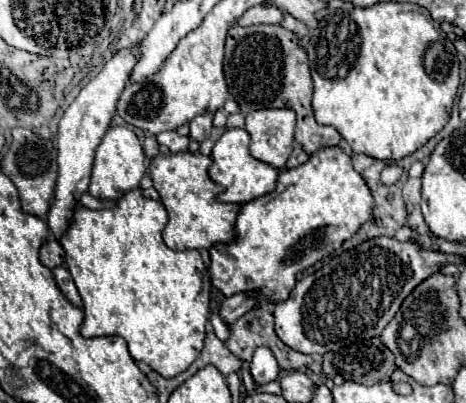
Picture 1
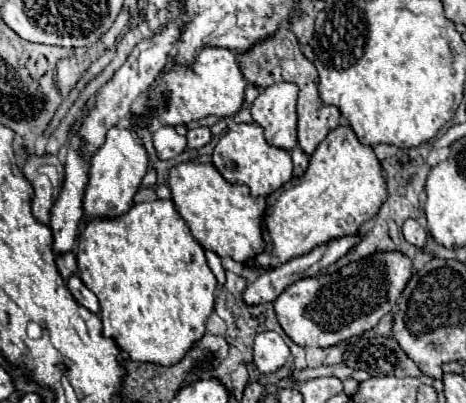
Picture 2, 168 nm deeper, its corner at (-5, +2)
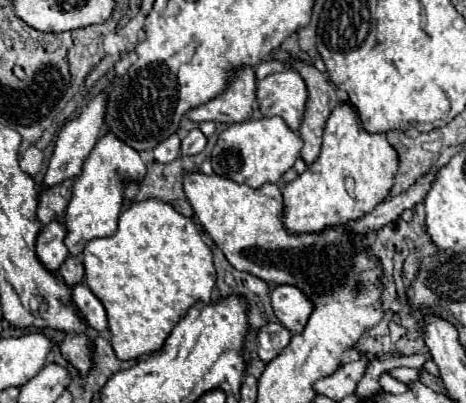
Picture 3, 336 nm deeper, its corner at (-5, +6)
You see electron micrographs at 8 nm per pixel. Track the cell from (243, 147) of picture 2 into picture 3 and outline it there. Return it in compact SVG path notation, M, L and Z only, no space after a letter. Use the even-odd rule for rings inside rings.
M262 117L230 125L226 131L222 131L210 159L216 175L260 189L264 183L278 183L300 157L300 149L300 135L294 133L282 117Z

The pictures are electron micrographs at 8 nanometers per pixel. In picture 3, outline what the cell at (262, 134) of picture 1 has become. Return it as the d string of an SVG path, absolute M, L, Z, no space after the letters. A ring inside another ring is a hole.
M286 69L282 73L268 75L258 81L256 95L264 117L280 115L292 131L298 131L308 101L306 83L298 71Z

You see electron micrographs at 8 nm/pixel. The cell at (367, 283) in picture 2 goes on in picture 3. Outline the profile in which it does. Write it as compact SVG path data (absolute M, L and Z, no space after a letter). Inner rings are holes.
M278 285L272 291L272 307L278 321L292 333L300 333L312 313L312 303L308 297L292 285Z

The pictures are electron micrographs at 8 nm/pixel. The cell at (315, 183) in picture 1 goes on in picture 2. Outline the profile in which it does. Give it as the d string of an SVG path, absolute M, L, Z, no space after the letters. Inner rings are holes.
M340 125L318 145L304 175L292 177L268 195L268 207L262 215L266 249L248 259L246 265L268 271L302 253L310 253L310 249L326 241L356 235L360 225L378 213L386 197L382 167L372 147L362 145L350 127Z

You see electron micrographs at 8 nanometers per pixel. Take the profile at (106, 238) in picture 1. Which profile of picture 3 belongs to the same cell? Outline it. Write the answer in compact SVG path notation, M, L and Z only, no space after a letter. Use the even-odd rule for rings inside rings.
M158 199L132 203L124 213L120 213L118 231L112 237L106 237L102 241L90 241L84 247L84 267L88 287L102 301L108 313L108 329L112 333L110 343L120 361L140 359L158 351L174 325L196 301L210 301L210 293L216 283L212 251L202 241L196 223L180 215L170 203Z

